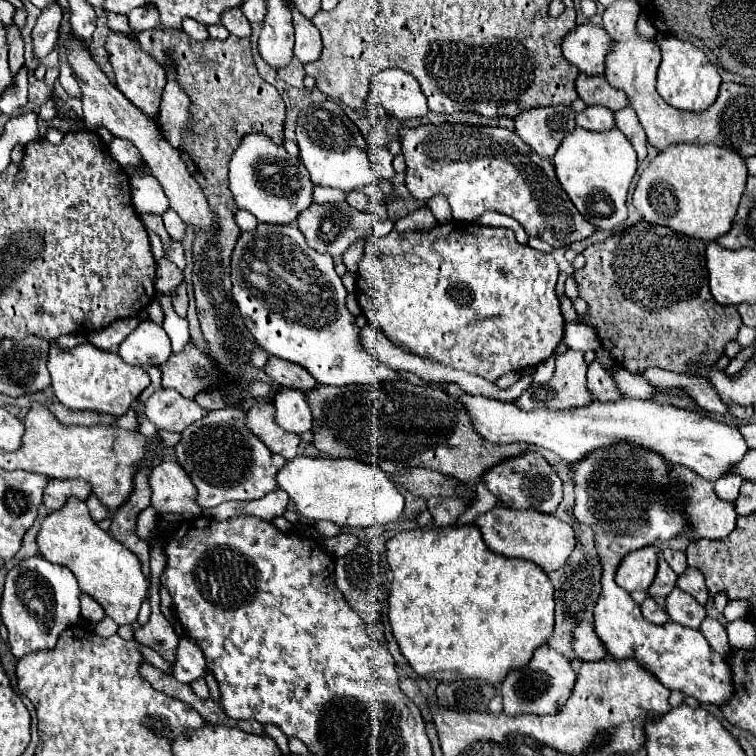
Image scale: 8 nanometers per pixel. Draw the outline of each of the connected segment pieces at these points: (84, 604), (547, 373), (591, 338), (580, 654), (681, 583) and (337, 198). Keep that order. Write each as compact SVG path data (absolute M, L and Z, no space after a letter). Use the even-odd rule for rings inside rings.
M81 594L81 616L91 620L91 622L99 622L105 618L105 612L103 608L87 594Z
M553 358L541 362L541 366L537 366L537 370L535 370L535 374L533 374L533 384L541 384L541 382L551 380L551 376L553 376L553 368L555 368Z
M583 322L567 324L565 326L565 334L563 334L563 342L569 348L575 348L575 350L581 350L581 352L597 350L601 346L599 338L597 338L597 332L591 326L583 324Z
M581 622L577 628L573 628L571 648L575 656L583 662L597 662L607 656L605 648L601 648L601 642L597 640L597 634L593 632L593 626L589 622Z
M687 568L679 578L677 578L677 586L691 594L699 604L707 604L709 600L709 592L705 588L705 578L701 578L701 572L697 572L695 568Z
M315 186L315 190L313 190L313 200L315 200L317 204L325 204L325 202L345 202L345 200L347 200L347 194L341 192L341 190Z

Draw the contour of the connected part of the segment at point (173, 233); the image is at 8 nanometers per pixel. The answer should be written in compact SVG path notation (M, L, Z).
M169 208L169 210L163 214L163 222L165 222L165 228L167 228L169 236L171 236L173 240L177 240L177 242L183 242L183 238L185 238L185 224L183 224L183 220L179 218L179 214Z

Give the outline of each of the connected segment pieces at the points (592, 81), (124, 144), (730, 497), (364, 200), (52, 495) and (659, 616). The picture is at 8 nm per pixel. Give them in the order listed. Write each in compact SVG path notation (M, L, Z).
M579 74L579 78L577 78L577 94L587 106L601 104L601 106L605 106L605 108L609 108L613 112L627 106L625 92L609 86L609 82L603 76Z
M113 138L109 142L109 152L111 156L125 168L125 166L141 166L141 152L137 152L137 148L129 142L129 140L121 140L121 138Z
M725 474L721 476L719 480L715 480L715 494L721 498L721 500L727 500L727 502L735 502L737 496L739 496L739 486L741 486L741 478L739 476L733 476L733 474Z
M349 192L349 200L347 200L347 204L349 206L353 206L355 210L369 210L369 204L371 204L371 200L369 200L369 196L365 194L365 192Z
M53 478L45 486L45 496L43 496L43 506L47 510L57 510L65 504L69 496L85 500L91 494L91 486L83 480L59 480Z
M645 598L645 602L641 604L641 612L643 612L643 616L651 622L651 624L665 624L669 618L667 618L667 612L653 600L653 598Z

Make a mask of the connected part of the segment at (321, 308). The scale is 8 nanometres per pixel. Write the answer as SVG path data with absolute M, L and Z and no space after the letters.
M259 224L255 232L243 232L231 256L231 282L233 298L237 300L245 326L255 336L257 344L271 356L301 364L319 384L347 386L399 380L395 370L387 368L365 350L361 328L355 324L355 316L345 306L347 292L335 272L333 258L309 248L297 226Z

